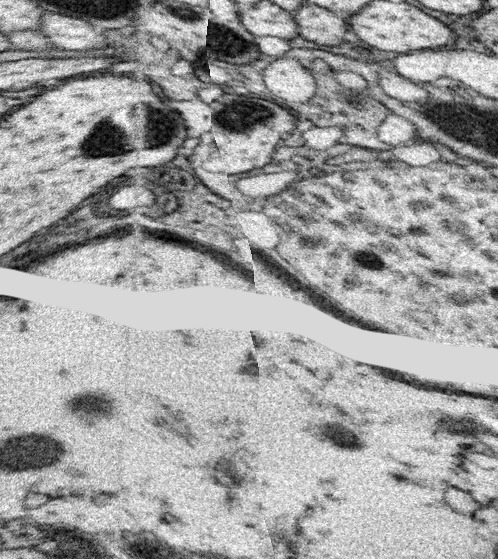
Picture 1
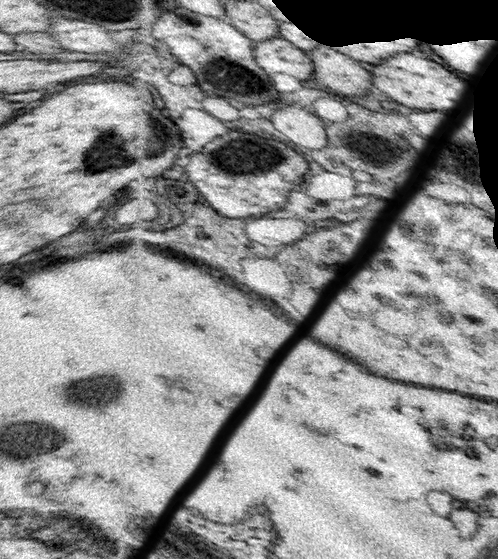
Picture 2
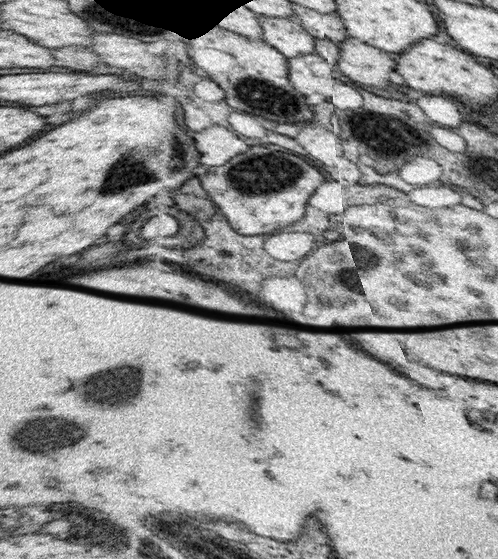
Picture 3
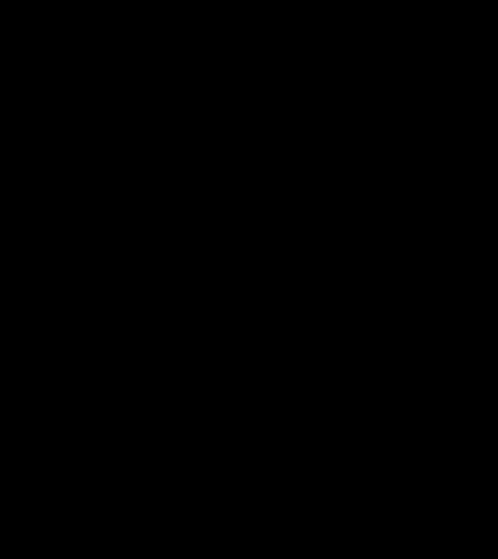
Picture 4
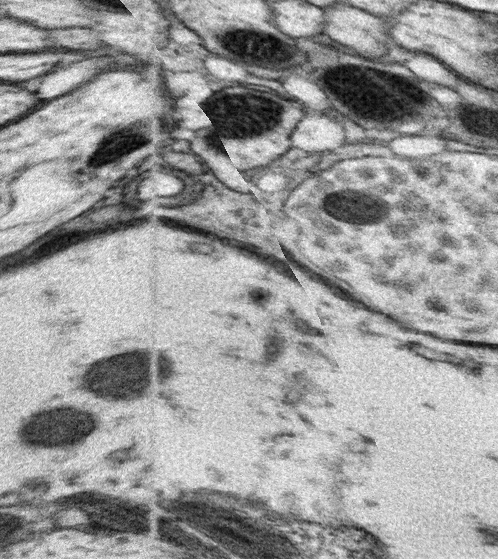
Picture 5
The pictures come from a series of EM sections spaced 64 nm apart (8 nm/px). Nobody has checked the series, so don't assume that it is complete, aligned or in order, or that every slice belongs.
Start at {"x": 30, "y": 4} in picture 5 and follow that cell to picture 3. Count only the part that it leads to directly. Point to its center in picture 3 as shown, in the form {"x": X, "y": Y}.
{"x": 45, "y": 19}

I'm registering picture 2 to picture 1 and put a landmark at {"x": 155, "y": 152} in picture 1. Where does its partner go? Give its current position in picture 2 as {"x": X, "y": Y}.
{"x": 156, "y": 162}

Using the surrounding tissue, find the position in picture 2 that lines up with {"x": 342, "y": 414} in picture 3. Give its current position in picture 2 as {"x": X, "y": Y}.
{"x": 292, "y": 403}

